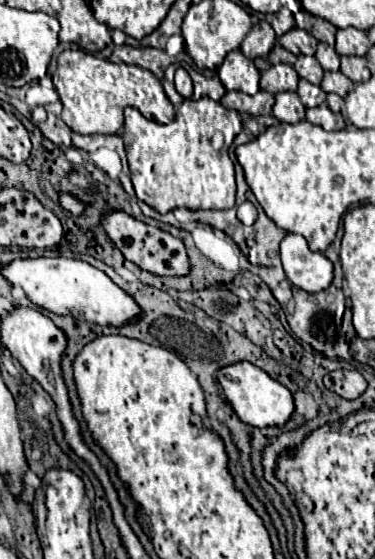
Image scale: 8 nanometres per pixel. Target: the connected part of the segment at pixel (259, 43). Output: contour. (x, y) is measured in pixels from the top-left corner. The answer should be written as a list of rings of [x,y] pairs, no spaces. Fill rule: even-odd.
[[[258,21],[252,26],[249,35],[243,39],[241,53],[247,59],[267,57],[269,51],[273,49],[275,41],[277,41],[277,35],[275,35],[273,27],[267,21]]]

